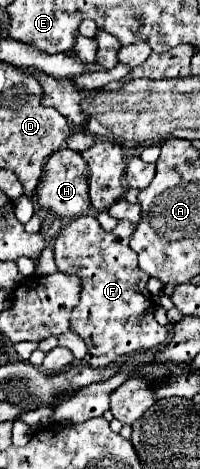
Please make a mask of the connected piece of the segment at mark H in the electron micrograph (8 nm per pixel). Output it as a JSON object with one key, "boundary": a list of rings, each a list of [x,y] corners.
{"boundary":[[[62,148],[54,152],[46,162],[46,172],[40,186],[36,188],[36,198],[40,208],[48,208],[54,214],[86,214],[90,208],[88,198],[88,168],[78,152]]]}

